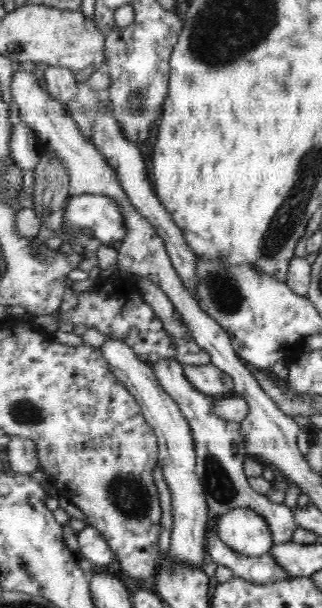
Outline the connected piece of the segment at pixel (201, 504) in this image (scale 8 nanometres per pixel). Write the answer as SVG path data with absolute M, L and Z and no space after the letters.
M107 337L101 351L115 377L134 395L143 417L157 437L158 465L163 470L163 478L172 495L174 521L168 557L174 565L184 563L202 569L205 565L205 533L211 520L202 484L196 475L195 441L187 418L182 414L178 403L163 389L155 370L143 363L126 343Z

